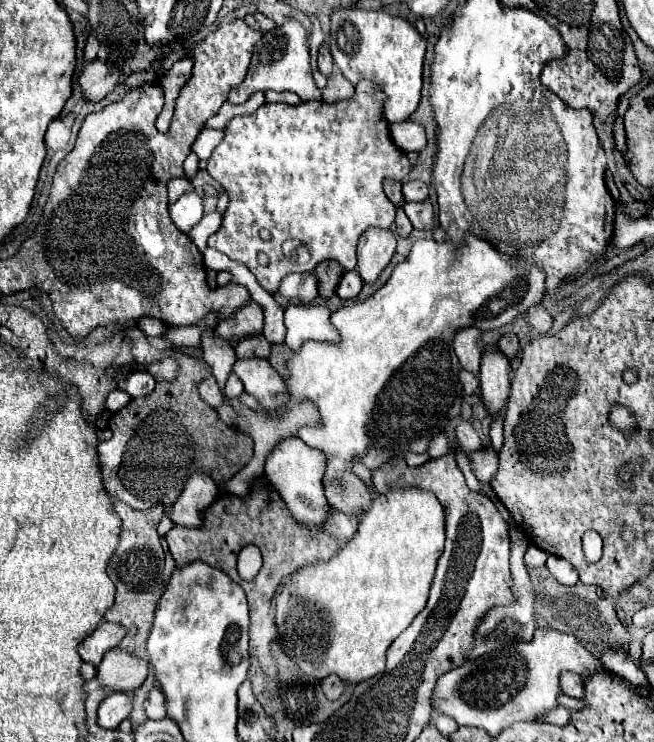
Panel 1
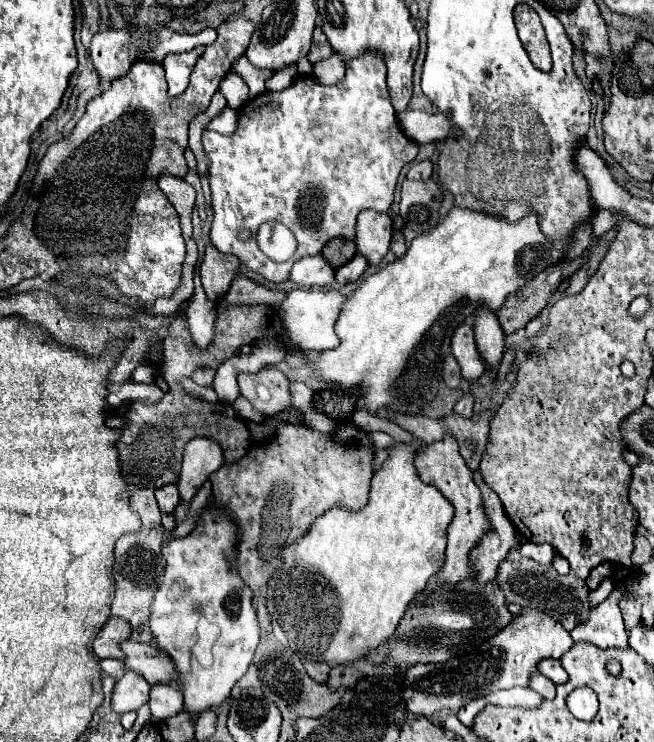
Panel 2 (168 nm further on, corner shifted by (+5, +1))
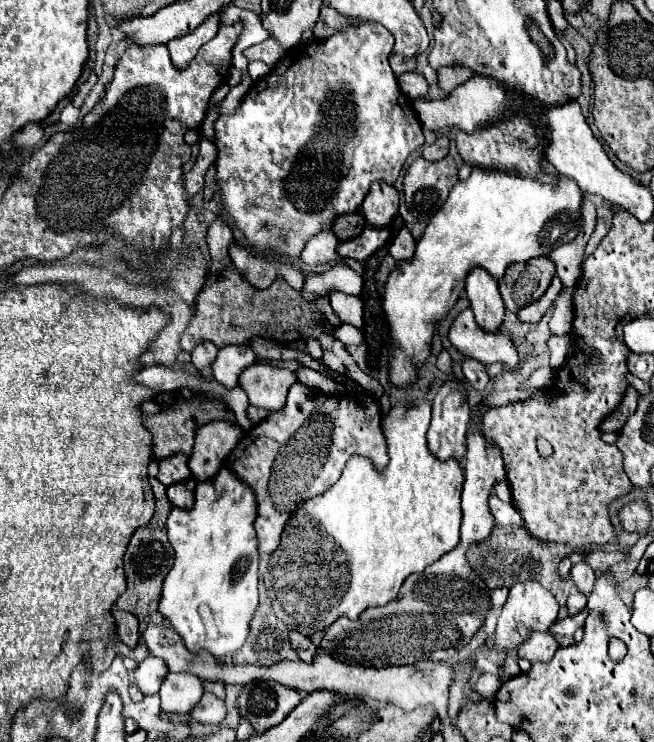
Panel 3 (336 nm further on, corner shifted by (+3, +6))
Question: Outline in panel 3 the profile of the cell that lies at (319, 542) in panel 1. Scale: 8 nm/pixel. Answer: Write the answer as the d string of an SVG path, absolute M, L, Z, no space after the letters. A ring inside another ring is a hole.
M296 382L288 392L284 408L252 426L226 462L226 466L258 496L254 528L258 534L260 556L272 554L278 548L284 526L298 504L324 494L338 482L350 456L368 458L376 472L382 472L388 464L376 398L368 392L358 396L352 394L342 400L326 394L310 398L312 394L314 390Z

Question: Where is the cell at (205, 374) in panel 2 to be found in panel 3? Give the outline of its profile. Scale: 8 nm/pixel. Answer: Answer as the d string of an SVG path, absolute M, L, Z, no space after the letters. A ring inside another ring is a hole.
M202 342L202 344L198 344L198 348L194 348L194 352L192 352L192 364L194 364L198 370L208 370L208 366L212 366L212 362L216 360L216 354L218 354L218 348L214 348L214 344Z

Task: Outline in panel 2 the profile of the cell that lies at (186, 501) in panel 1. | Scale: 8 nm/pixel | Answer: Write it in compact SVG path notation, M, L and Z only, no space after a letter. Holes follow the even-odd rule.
M194 437L188 441L184 449L184 463L178 479L178 491L180 499L184 503L192 501L196 491L204 485L208 475L224 465L224 451L216 441L204 439L204 437Z

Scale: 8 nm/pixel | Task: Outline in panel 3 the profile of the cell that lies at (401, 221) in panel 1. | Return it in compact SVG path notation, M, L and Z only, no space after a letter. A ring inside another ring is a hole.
M402 228L390 244L390 256L394 260L410 260L414 254L414 246L416 246L414 238L410 236L410 232L406 228Z

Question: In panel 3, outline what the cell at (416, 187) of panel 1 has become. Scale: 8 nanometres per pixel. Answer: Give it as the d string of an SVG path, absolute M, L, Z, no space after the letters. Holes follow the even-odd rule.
M440 136L434 144L430 144L422 150L422 158L432 160L432 162L442 160L446 154L448 154L448 136Z

